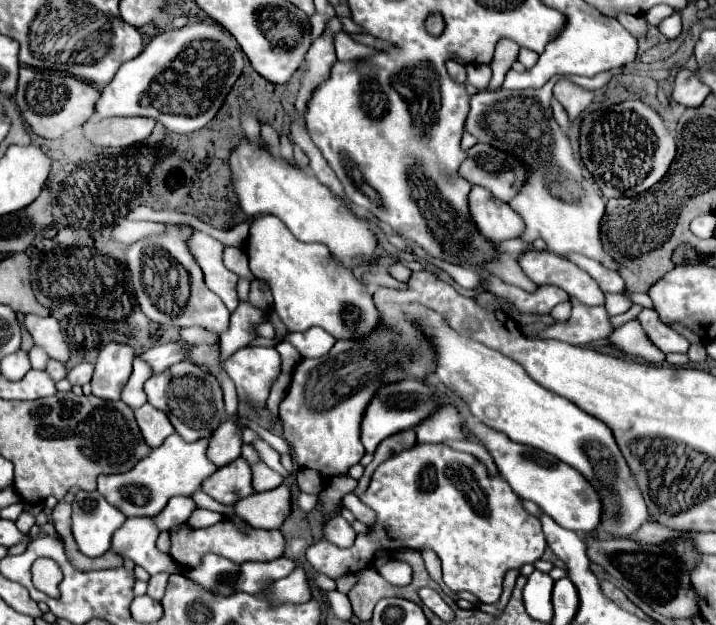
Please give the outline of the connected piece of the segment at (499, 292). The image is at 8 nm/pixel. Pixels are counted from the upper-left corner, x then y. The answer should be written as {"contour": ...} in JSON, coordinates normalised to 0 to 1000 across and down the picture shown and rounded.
{"contour":[[[677,443],[675,450],[675,462],[694,472],[694,475],[703,475],[708,478],[722,498],[728,501],[750,501],[750,504],[761,504],[767,501],[778,485],[789,482],[789,466],[781,462],[781,459],[772,459],[772,456],[758,456],[758,459],[750,459],[747,466],[736,469],[719,456],[708,456],[703,453],[697,443]]]}

